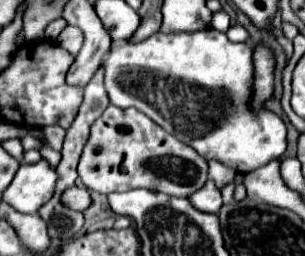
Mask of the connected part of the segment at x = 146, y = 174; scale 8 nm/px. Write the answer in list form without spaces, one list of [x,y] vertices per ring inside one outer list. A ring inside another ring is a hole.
[[[108,105],[90,129],[88,141],[82,149],[78,175],[90,191],[112,193],[146,187],[174,197],[190,197],[208,181],[208,161],[196,149],[178,141],[158,123],[136,109],[118,109]],[[128,187],[128,189],[102,189]]]

